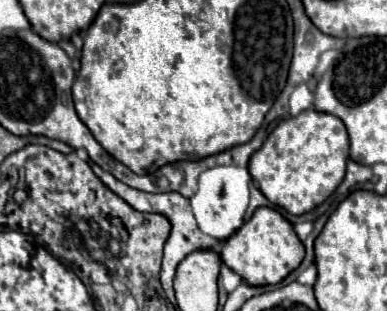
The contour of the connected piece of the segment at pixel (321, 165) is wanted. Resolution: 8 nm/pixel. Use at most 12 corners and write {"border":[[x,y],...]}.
{"border":[[283,120],[251,156],[255,186],[301,216],[345,178],[345,124]]}

